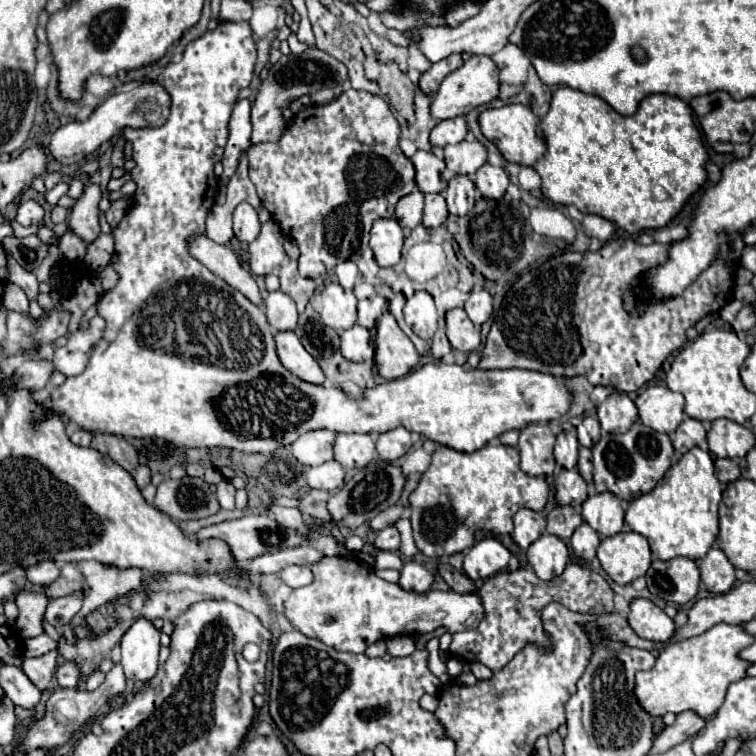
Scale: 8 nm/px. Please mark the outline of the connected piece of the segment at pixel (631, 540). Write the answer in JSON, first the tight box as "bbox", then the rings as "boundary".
{"bbox":[597,531,651,585],"boundary":[[[621,531],[613,537],[605,537],[597,549],[597,559],[605,573],[619,585],[643,577],[651,567],[649,543],[635,531]]]}

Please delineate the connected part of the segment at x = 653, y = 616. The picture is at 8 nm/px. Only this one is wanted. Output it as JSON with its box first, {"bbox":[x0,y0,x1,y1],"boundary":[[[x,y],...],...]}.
{"bbox":[627,599,677,643],"boundary":[[[633,599],[627,621],[641,639],[653,643],[667,643],[677,629],[673,619],[649,599]]]}

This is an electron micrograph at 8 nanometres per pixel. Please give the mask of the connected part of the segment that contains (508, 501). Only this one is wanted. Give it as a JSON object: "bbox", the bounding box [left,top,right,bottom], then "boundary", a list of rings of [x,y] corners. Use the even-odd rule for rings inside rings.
{"bbox":[409,445,549,557],"boundary":[[[485,445],[473,453],[461,453],[449,447],[437,447],[429,469],[423,473],[417,489],[409,495],[413,537],[419,551],[427,557],[443,557],[459,551],[467,551],[473,543],[477,529],[487,529],[497,535],[513,533],[513,515],[521,509],[541,511],[549,497],[549,485],[543,477],[529,477],[519,469],[519,453],[507,445]]]}

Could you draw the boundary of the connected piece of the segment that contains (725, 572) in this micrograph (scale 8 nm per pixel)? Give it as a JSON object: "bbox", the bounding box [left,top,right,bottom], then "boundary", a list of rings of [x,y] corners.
{"bbox":[699,549,735,593],"boundary":[[[711,549],[707,557],[701,559],[699,571],[709,593],[727,593],[735,583],[735,567],[727,561],[721,549]]]}

